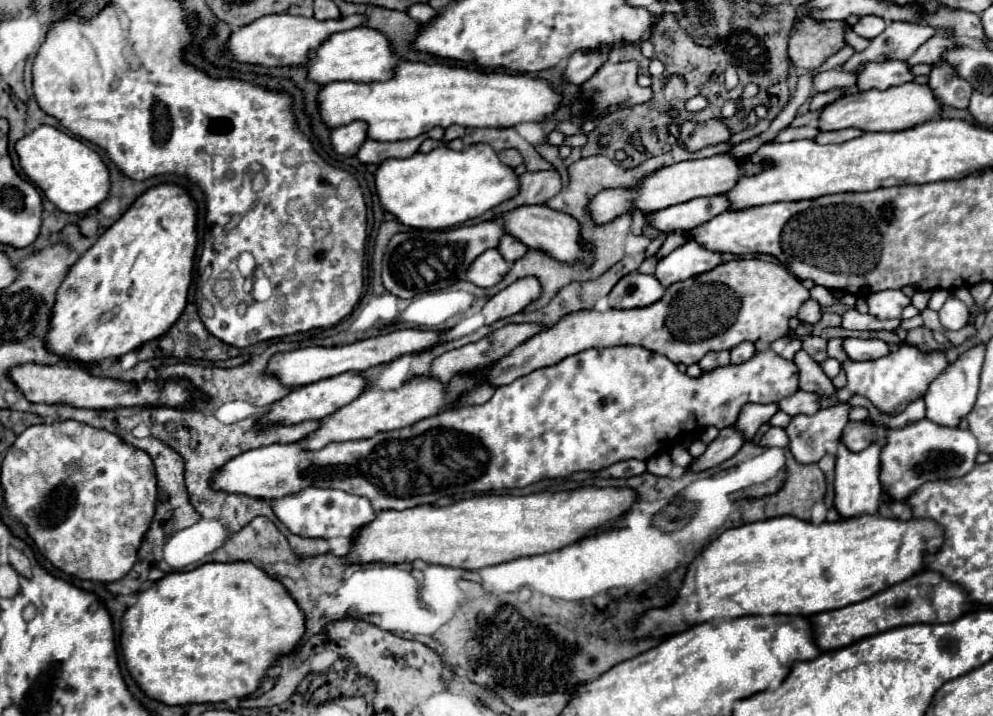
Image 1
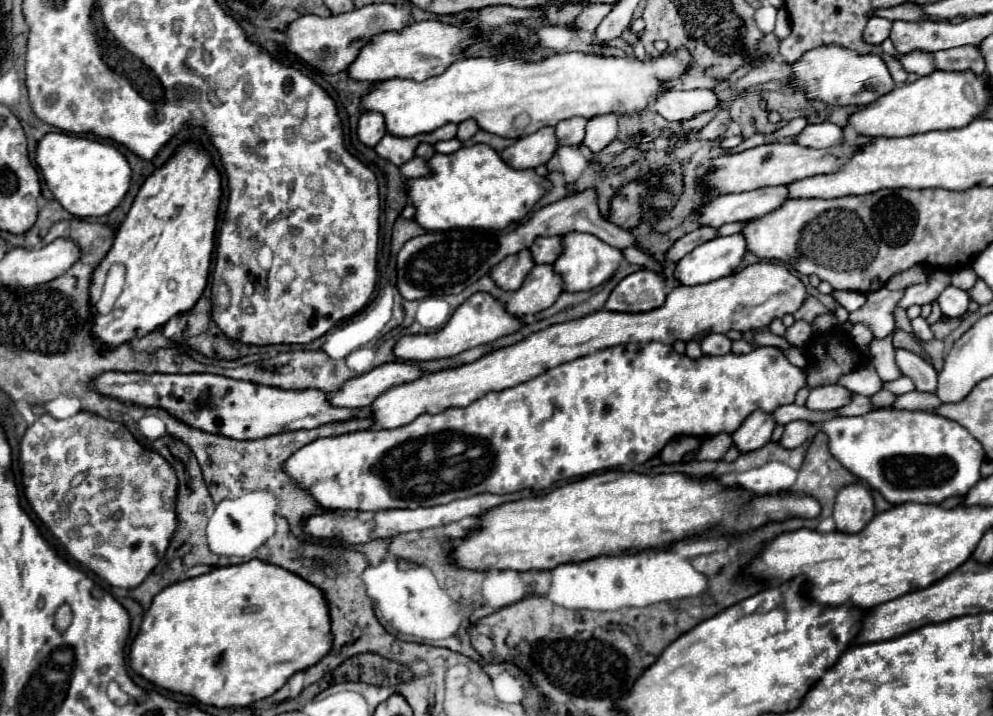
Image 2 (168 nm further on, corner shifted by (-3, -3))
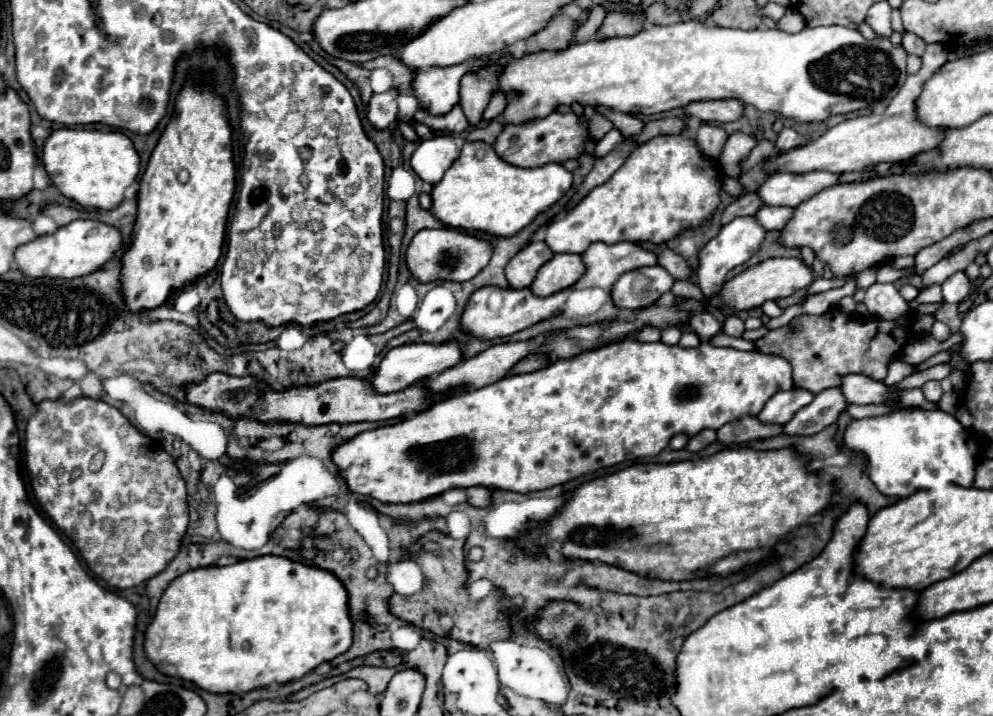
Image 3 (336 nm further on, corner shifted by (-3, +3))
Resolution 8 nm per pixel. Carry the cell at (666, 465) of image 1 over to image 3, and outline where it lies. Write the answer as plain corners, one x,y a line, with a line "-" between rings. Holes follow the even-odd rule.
744,416
744,418
724,424
718,430
718,440
726,446
746,444
750,440
778,436
778,434
782,434
782,430
784,430
782,424
766,424
766,422
760,422
756,416

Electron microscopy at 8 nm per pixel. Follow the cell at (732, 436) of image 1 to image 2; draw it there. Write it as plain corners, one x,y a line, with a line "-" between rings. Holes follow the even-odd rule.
756,410
754,414
750,414
744,424
732,434
732,444
736,446
736,450
740,450
742,454
752,452
762,448
774,430
776,422
772,418
772,414
766,414
762,410

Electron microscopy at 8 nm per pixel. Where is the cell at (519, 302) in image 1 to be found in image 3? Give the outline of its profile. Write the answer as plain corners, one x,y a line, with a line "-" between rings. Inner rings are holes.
570,252
554,254
554,258
540,268
530,288
538,296
550,296
554,292
574,286
584,272
586,272
586,266
582,264
580,254
570,254

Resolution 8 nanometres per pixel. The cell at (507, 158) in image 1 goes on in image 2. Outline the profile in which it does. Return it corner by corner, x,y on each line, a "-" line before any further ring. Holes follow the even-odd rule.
542,128
530,136
518,138
500,156
508,166
516,170
526,170
544,164
558,148
560,144
554,136
554,128

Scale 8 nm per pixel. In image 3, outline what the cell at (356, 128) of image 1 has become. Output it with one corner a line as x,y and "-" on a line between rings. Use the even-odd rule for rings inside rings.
390,88
384,94
374,94
370,98
370,102
368,102
368,120
372,122
374,128
384,130
396,120
396,116
398,116
396,98
398,98
396,88

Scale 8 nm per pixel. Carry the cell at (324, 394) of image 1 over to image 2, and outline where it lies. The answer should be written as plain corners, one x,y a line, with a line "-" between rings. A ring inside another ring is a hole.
388,362
362,376
356,376
344,382
336,392
328,394
330,406
338,408
362,408
370,406
376,396
386,392
392,386
406,384
422,376
416,364
408,362

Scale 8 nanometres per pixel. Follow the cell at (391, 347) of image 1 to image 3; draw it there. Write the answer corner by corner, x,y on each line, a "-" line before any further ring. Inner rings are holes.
486,286
476,290
462,314
462,330
470,332
472,336
478,338
498,338
498,336
510,336
514,332
520,332
524,328
530,328
542,320
548,320
566,308
566,300
572,288
566,288
562,292
550,294
550,296
536,296
532,294
530,288
516,290
516,288
496,288
496,286

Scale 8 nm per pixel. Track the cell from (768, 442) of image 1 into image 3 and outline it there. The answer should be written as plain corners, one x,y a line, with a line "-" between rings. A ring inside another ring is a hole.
826,388
814,396
814,402
796,412
796,416
784,424
786,434
816,434
836,422
840,412
844,412
848,400
842,396
840,388

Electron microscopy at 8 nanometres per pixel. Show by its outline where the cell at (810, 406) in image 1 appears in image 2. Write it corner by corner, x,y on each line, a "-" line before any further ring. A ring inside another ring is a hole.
836,384
818,386
818,388
810,390
810,396
806,400
806,408
822,410
822,412
836,410
836,408
848,404
848,396
850,396
850,390
846,390
842,386
836,386

